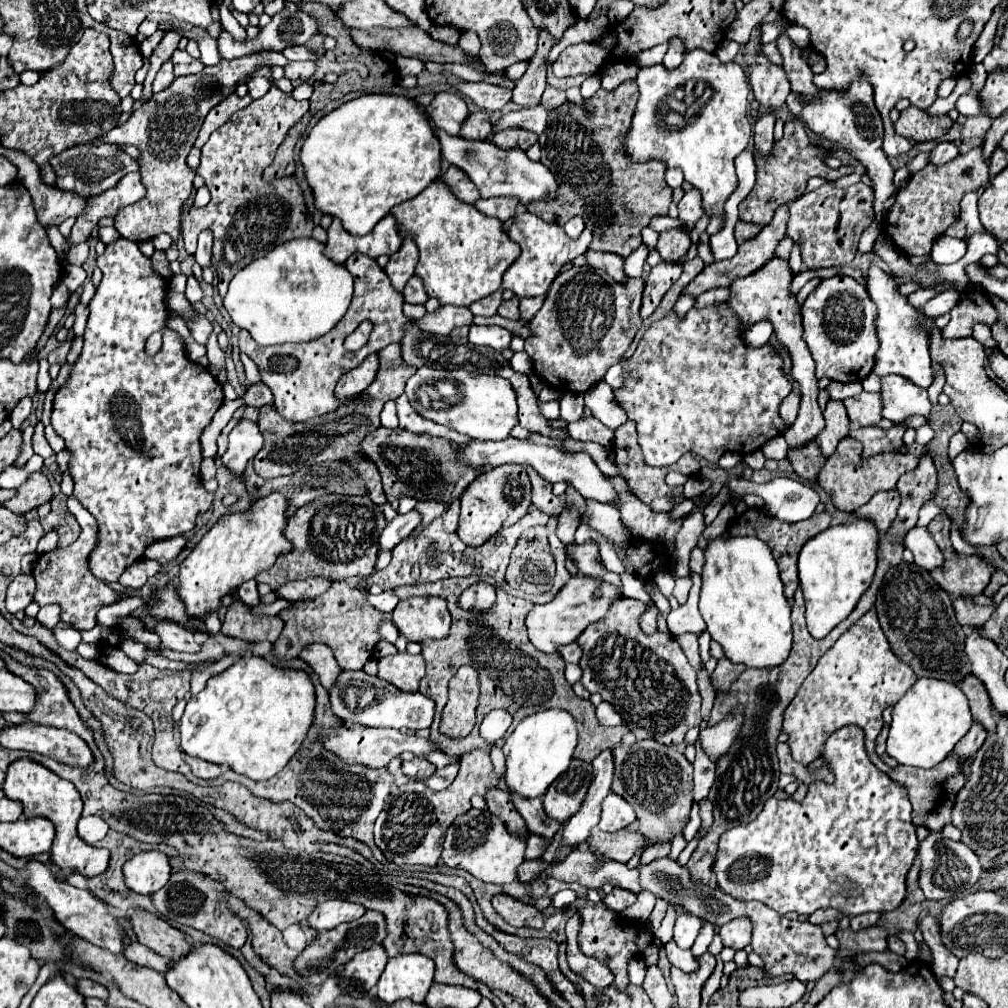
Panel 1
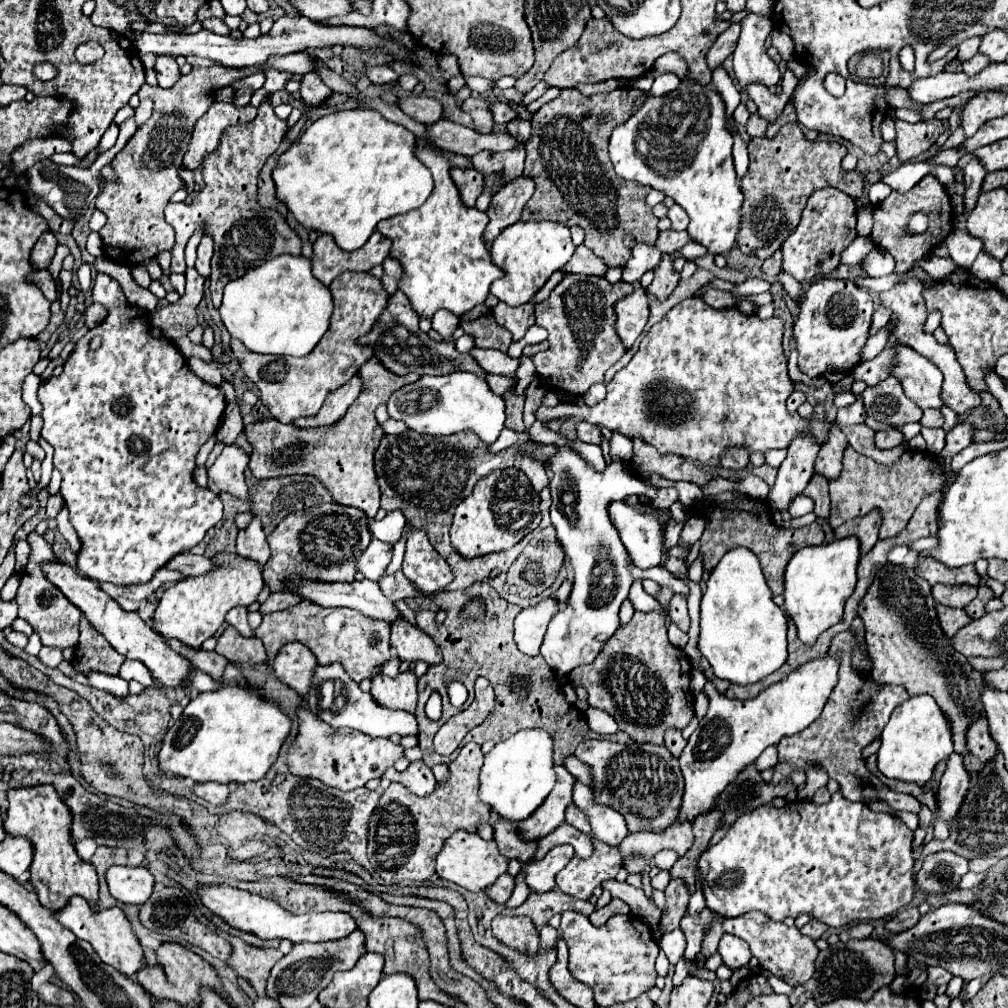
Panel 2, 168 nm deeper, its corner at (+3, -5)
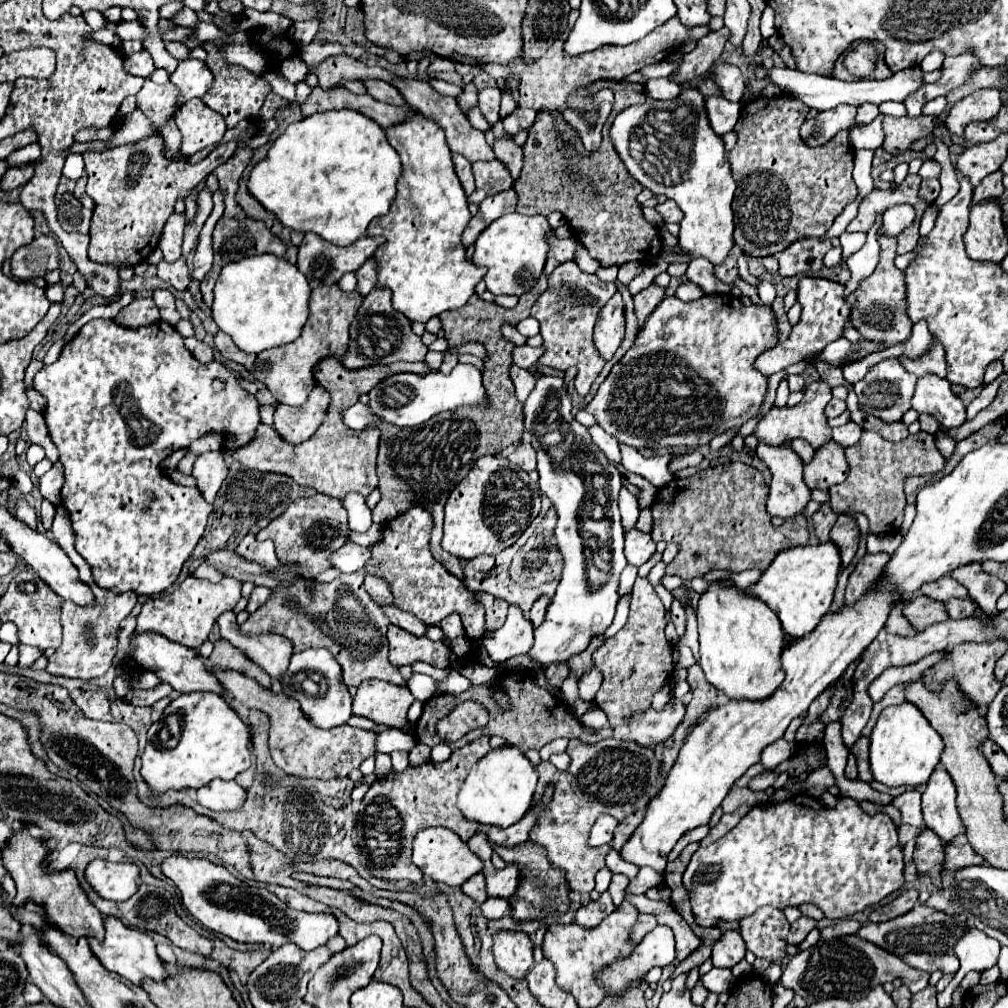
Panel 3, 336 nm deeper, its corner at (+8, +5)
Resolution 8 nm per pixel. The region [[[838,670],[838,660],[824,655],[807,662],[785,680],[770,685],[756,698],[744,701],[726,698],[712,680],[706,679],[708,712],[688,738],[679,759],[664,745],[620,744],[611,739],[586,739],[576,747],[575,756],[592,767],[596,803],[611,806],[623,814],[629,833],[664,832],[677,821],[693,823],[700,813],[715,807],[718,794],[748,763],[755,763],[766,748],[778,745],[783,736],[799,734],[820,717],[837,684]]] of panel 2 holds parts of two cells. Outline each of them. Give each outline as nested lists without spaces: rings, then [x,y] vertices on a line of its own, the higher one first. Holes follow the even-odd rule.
[[[824,655],[807,662],[781,682],[775,682],[756,698],[744,701],[726,698],[712,680],[706,679],[704,690],[709,697],[707,714],[687,740],[679,757],[684,777],[684,796],[677,821],[693,823],[696,816],[715,807],[718,794],[726,789],[748,763],[755,763],[770,745],[779,744],[783,736],[799,734],[820,717],[835,684],[838,660]]]
[[[586,739],[576,747],[575,756],[592,767],[595,777],[592,791],[596,803],[611,806],[623,814],[629,833],[664,832],[677,822],[685,783],[679,759],[672,756],[666,746]]]

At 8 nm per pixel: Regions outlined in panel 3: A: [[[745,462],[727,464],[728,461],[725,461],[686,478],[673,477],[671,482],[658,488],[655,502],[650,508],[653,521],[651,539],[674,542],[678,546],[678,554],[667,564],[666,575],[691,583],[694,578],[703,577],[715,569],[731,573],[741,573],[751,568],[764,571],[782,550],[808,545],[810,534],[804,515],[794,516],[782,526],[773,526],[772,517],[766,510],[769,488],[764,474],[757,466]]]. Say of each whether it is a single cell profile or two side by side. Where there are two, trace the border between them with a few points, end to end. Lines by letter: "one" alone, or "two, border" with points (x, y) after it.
A: one

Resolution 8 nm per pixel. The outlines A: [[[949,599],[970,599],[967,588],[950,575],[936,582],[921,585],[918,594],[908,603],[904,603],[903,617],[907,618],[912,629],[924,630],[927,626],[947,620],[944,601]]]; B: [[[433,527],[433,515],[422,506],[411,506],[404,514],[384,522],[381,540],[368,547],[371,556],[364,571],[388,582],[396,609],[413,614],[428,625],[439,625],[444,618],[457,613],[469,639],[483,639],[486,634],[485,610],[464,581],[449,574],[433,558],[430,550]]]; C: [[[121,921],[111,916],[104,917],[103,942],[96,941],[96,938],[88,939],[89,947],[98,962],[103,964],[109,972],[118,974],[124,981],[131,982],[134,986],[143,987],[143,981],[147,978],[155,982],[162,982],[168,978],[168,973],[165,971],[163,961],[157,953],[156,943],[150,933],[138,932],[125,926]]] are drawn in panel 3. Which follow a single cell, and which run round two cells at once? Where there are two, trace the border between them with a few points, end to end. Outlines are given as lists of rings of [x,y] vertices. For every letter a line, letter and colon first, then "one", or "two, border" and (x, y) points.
A: two, border (918, 594), (931, 598), (943, 601)
B: one
C: one

